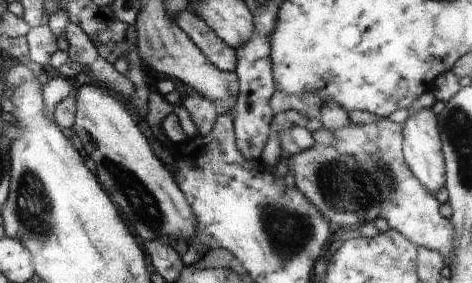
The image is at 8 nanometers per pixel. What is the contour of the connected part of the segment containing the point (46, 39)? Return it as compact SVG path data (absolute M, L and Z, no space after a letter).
M48 25L36 27L35 29L30 27L23 39L29 45L28 60L32 66L49 66L51 57L58 50L58 37L53 35L51 28Z

